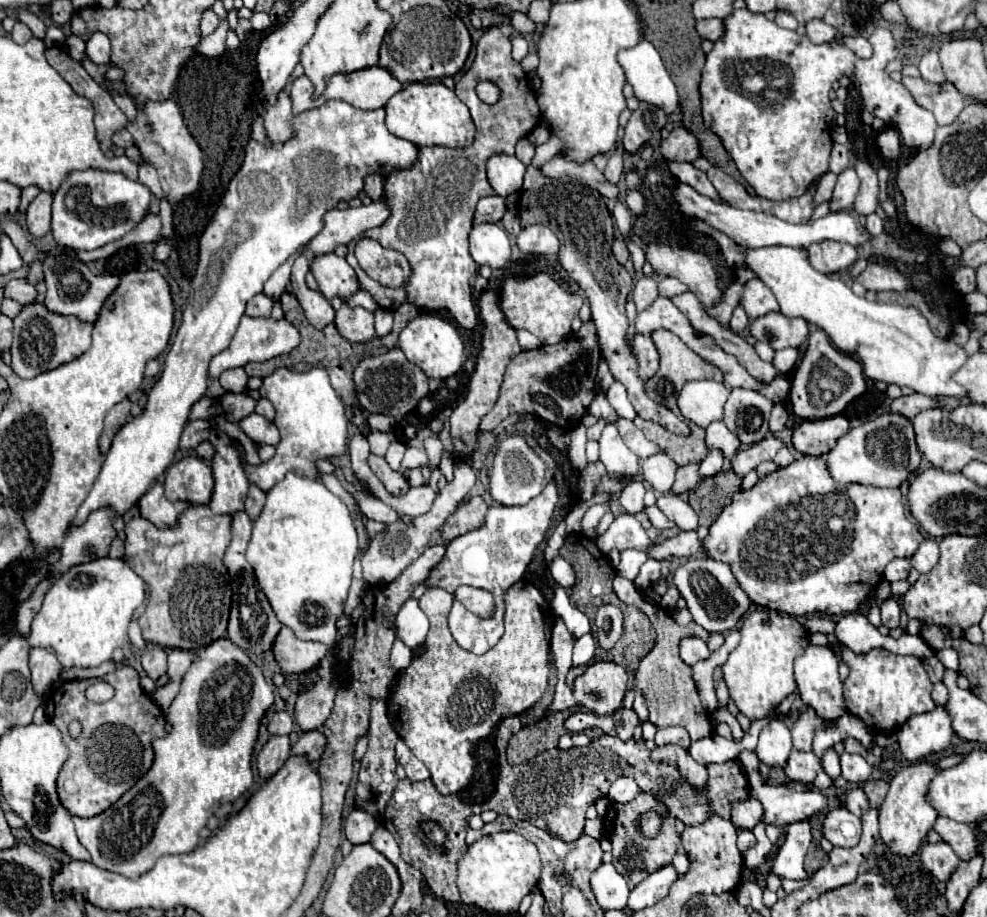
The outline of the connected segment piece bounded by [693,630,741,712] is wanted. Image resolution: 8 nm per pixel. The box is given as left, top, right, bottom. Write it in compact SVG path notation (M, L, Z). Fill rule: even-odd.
M739 630L729 632L727 638L725 638L725 644L723 644L719 650L715 650L707 660L701 660L701 662L693 664L693 680L695 680L695 686L697 686L697 690L699 690L701 702L703 702L703 706L705 706L709 712L713 712L713 708L717 706L715 684L713 684L713 670L727 660L729 652L735 650L735 646L739 644L739 638L741 638L741 636L739 636Z

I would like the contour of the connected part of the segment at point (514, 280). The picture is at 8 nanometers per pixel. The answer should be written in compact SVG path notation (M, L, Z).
M539 272L535 276L507 276L499 294L499 304L511 328L525 328L543 340L543 344L557 344L571 334L571 320L579 312L583 298L563 290L547 272Z

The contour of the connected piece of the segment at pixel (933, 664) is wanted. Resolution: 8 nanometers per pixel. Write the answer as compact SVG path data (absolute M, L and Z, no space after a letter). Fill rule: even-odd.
M936 656L923 660L923 666L933 683L942 681L945 667Z

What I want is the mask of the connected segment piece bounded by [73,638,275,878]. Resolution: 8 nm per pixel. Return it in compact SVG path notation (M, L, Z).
M219 638L199 650L197 660L185 672L179 694L167 710L171 732L153 742L155 760L145 776L133 784L111 808L93 816L73 816L79 842L89 850L93 864L127 878L139 878L163 854L189 854L199 842L199 830L207 824L209 816L225 804L239 798L253 784L251 754L259 736L261 718L273 706L275 694L267 684L261 668L233 644L229 638Z

